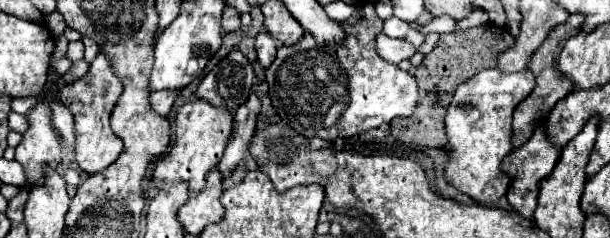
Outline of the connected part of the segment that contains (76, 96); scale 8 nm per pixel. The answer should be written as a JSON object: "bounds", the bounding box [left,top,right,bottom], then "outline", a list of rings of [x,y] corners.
{"bounds":[60,53,124,173],"outline":[[[98,53],[98,57],[90,63],[90,71],[82,79],[60,89],[60,101],[72,111],[76,123],[76,161],[86,173],[104,171],[110,163],[118,159],[122,151],[122,141],[110,129],[110,113],[122,93],[122,87],[124,85],[112,71],[112,59]]]}

